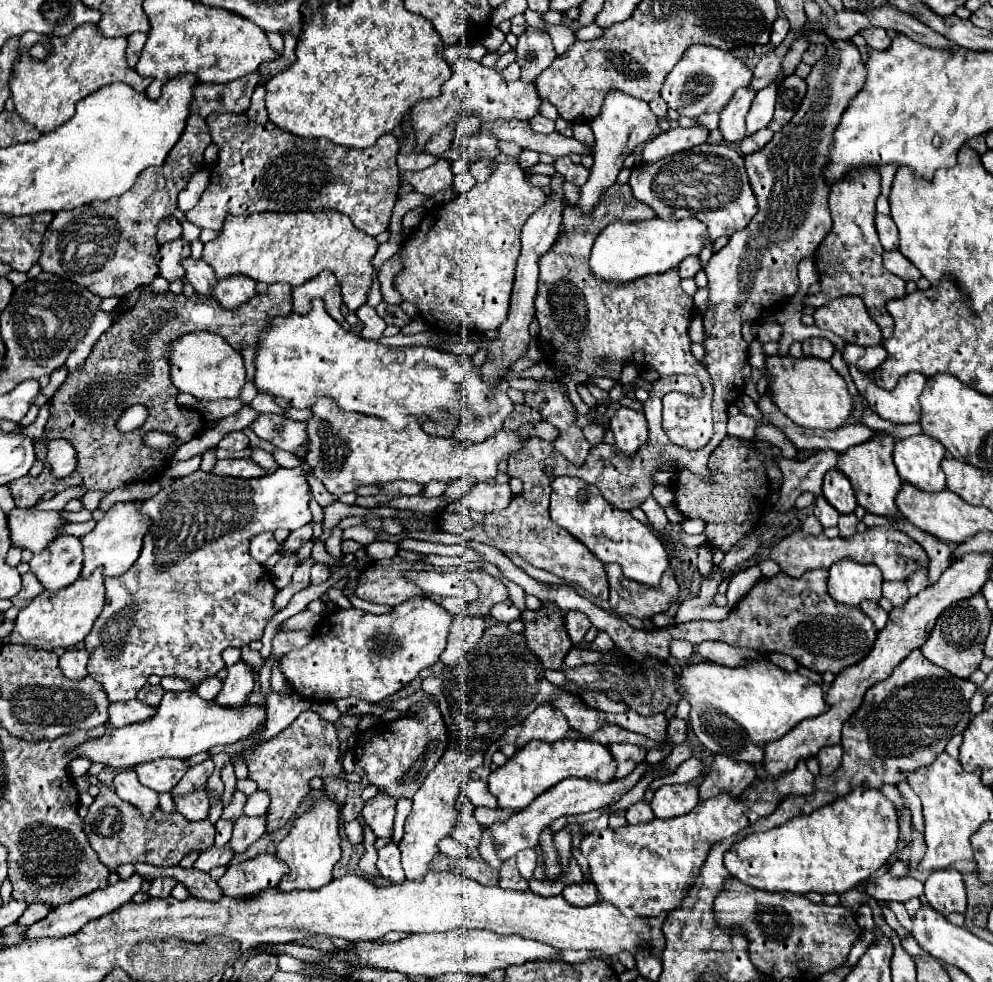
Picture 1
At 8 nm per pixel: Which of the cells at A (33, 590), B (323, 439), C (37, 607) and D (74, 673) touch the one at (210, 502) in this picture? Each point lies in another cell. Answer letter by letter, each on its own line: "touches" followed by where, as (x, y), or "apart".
A: apart
B: touches (307, 465)
C: touches (101, 608)
D: touches (87, 660)

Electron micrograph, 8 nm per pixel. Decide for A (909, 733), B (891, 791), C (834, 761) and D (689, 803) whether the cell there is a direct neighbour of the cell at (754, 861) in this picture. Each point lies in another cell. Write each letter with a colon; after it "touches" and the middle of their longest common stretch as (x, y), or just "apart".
A: touches (841, 797)
B: touches (889, 800)
C: apart
D: apart

